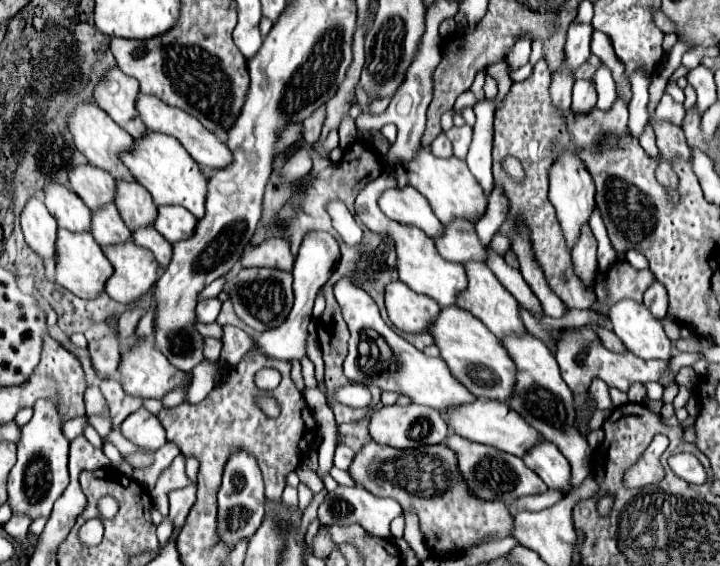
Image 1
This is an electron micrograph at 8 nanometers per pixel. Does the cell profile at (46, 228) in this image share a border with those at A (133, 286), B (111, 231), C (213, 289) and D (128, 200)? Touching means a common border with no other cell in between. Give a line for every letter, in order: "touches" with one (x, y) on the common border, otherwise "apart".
A: apart
B: apart
C: apart
D: apart

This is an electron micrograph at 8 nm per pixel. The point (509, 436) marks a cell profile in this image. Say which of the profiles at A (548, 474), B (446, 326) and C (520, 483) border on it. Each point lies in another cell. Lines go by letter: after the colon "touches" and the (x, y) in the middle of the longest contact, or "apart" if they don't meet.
A: touches (531, 447)
B: touches (491, 399)
C: touches (486, 444)

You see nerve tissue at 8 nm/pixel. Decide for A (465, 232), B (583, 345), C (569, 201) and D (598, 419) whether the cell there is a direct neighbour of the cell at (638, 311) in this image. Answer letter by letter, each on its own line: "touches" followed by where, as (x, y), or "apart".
A: apart
B: touches (644, 358)
C: apart
D: apart

